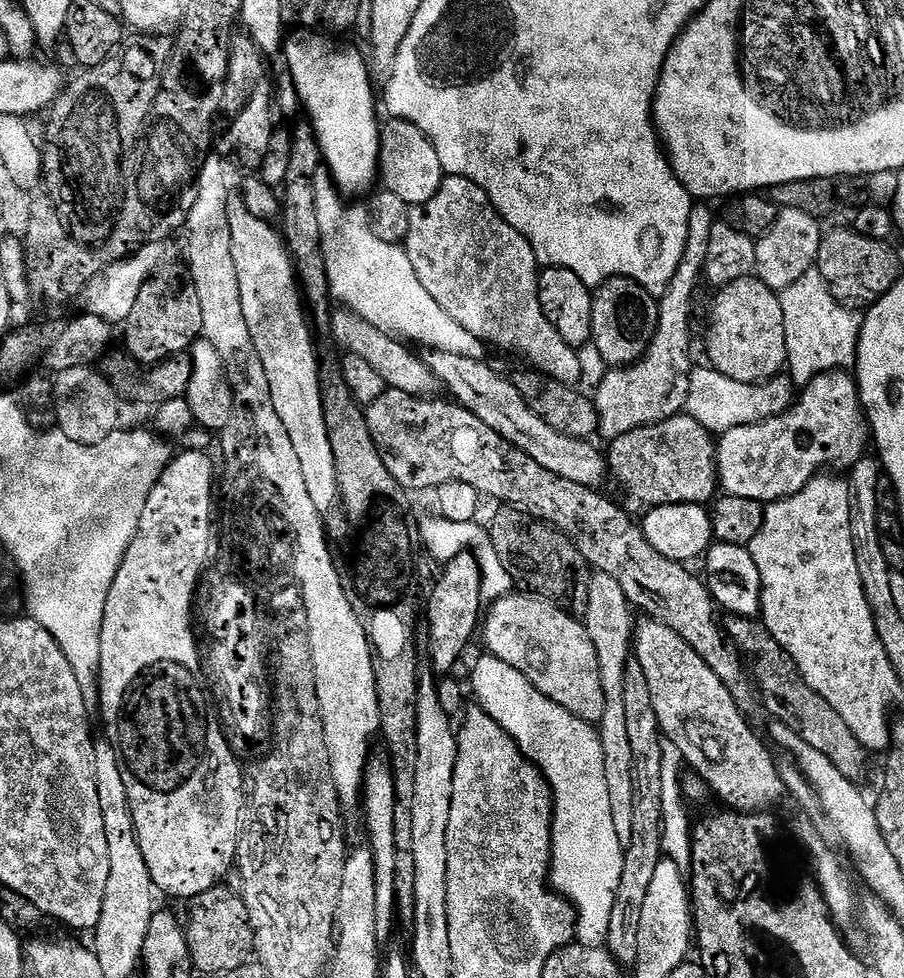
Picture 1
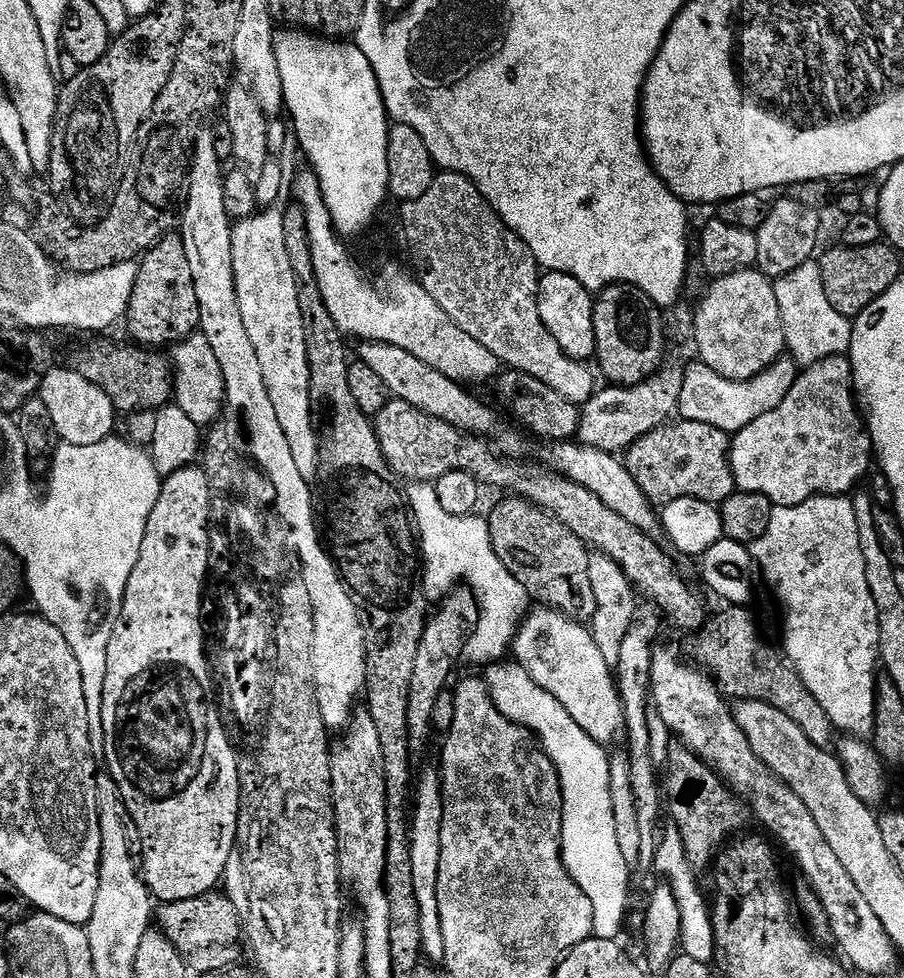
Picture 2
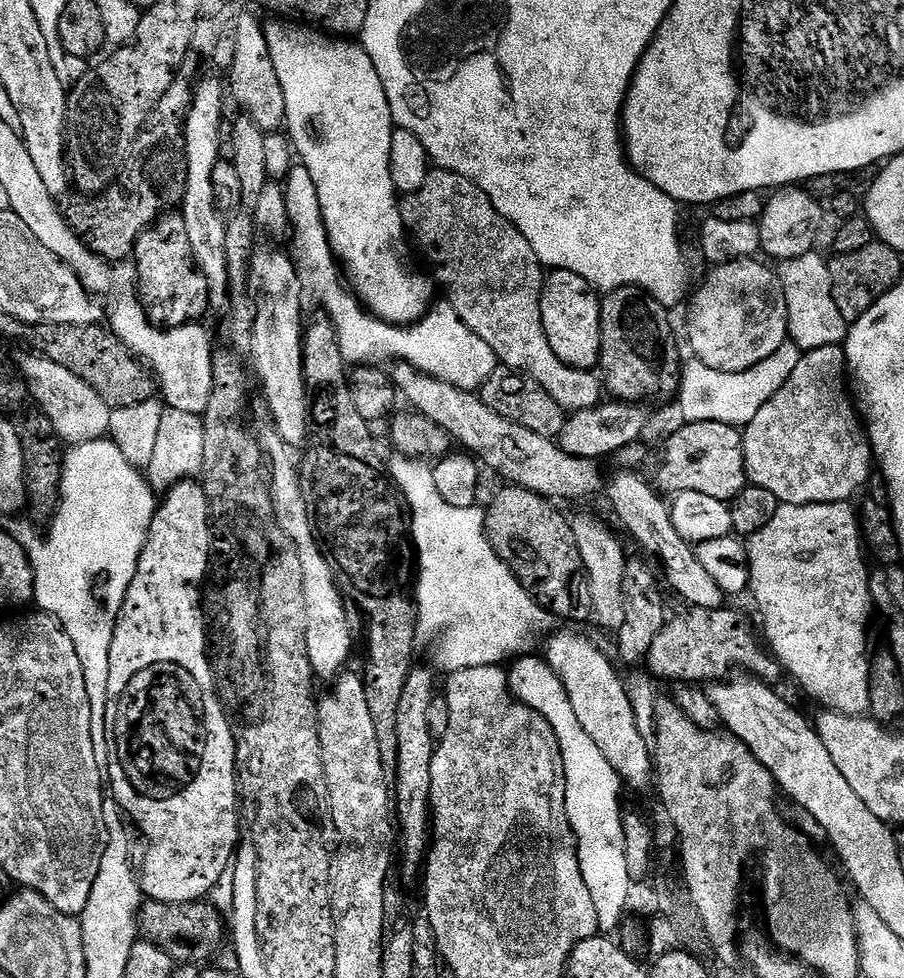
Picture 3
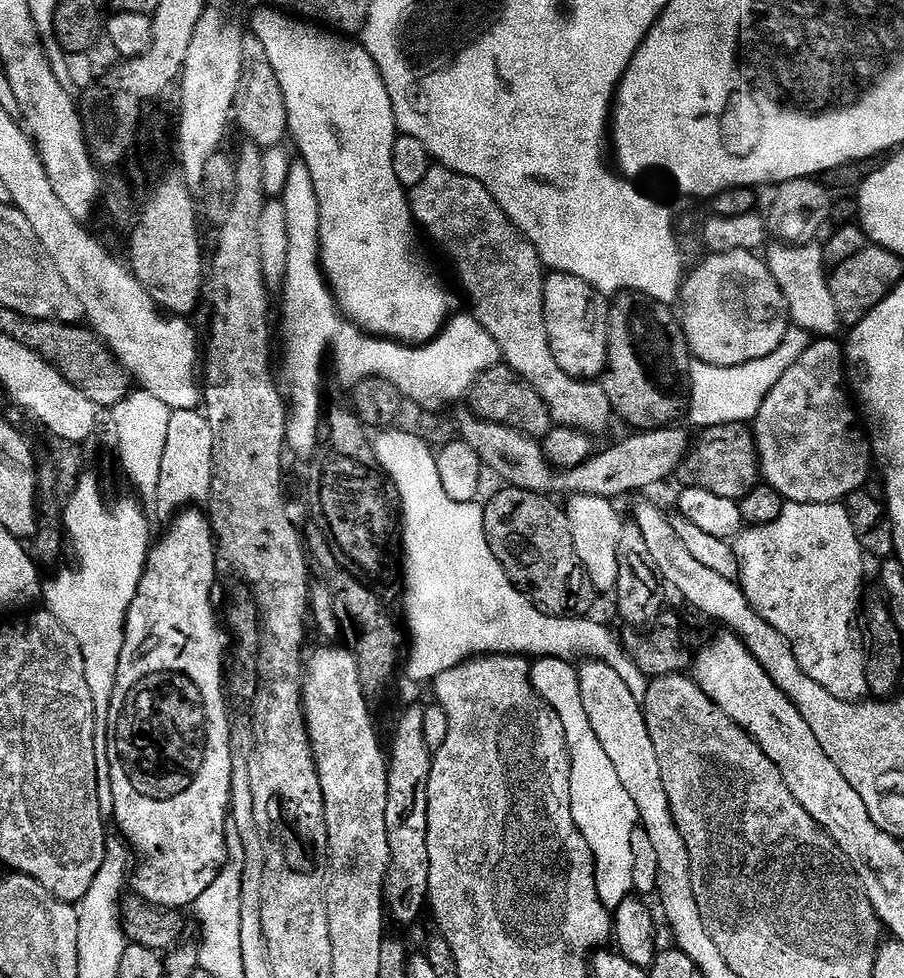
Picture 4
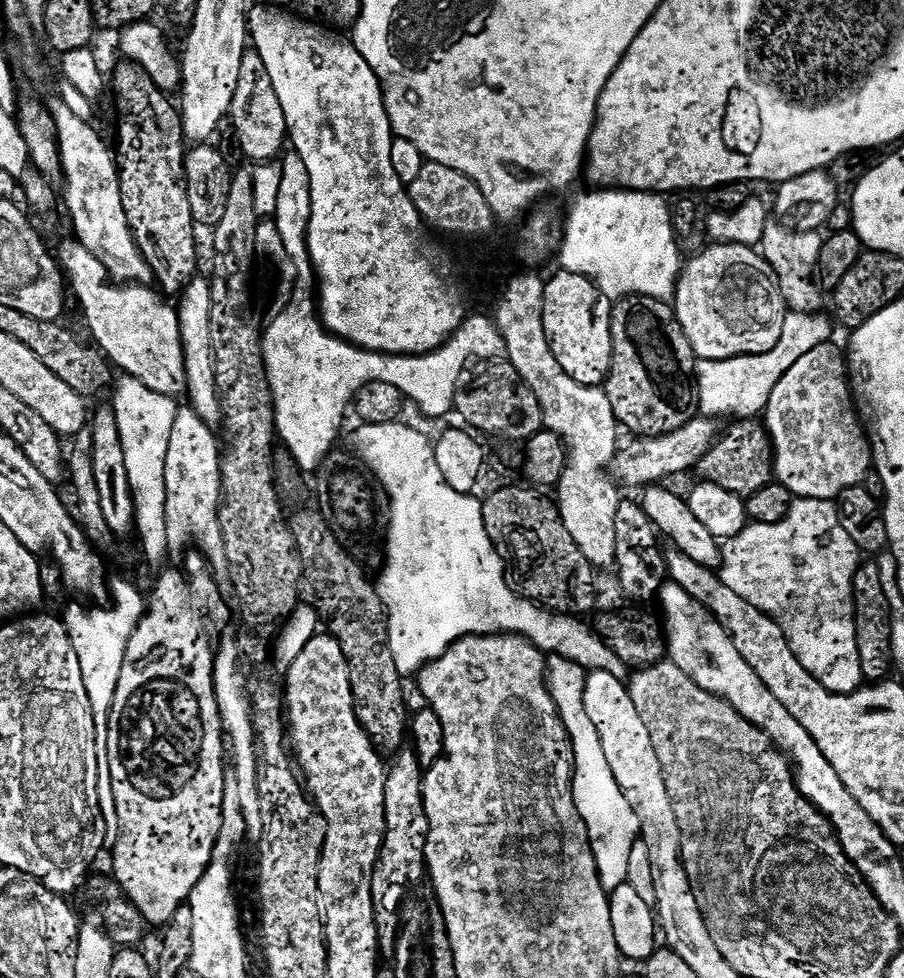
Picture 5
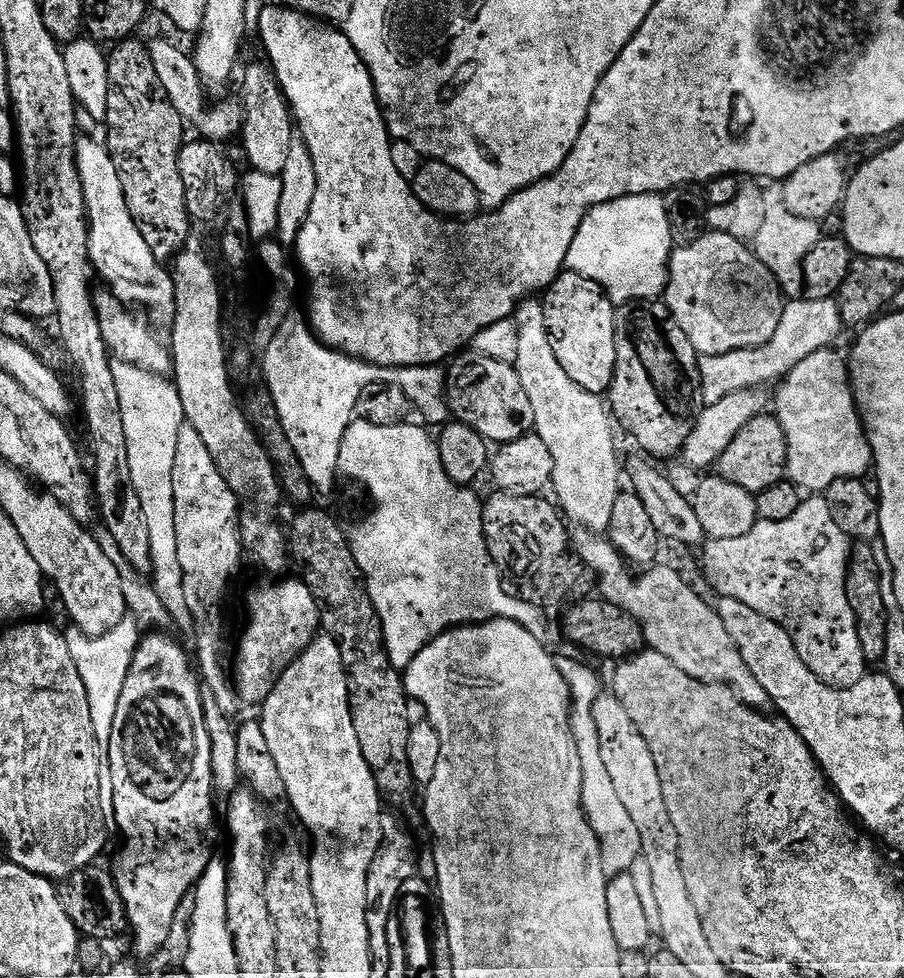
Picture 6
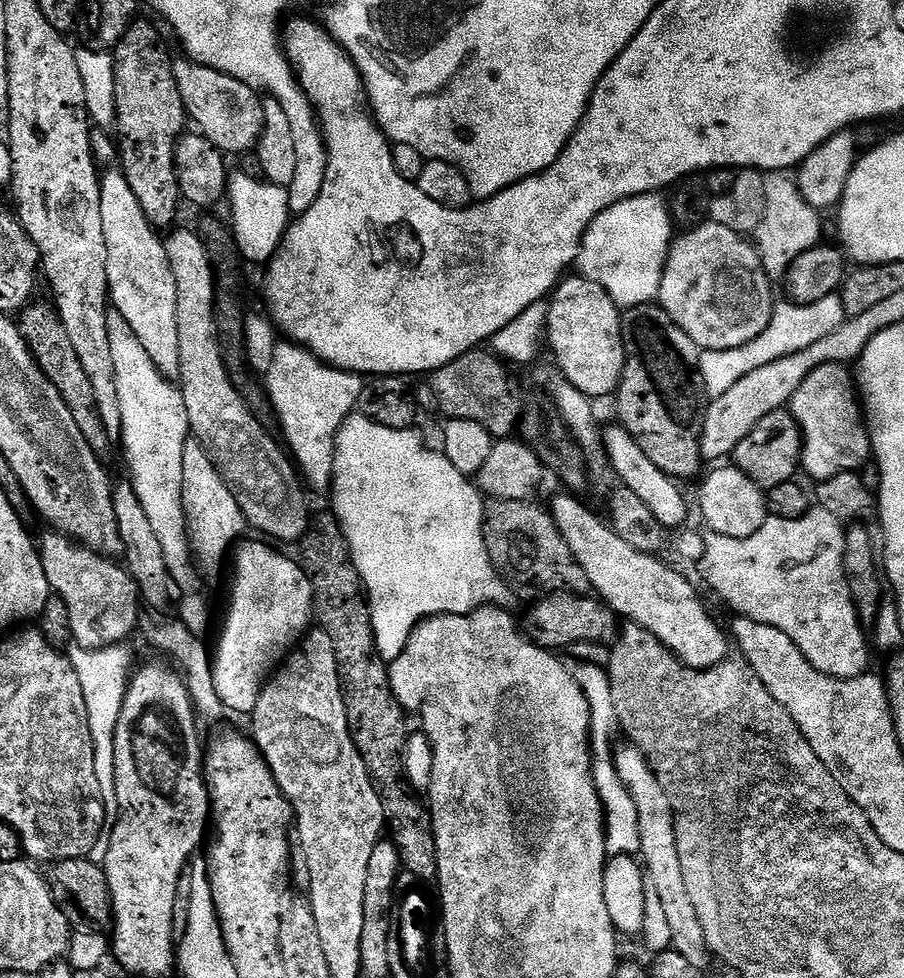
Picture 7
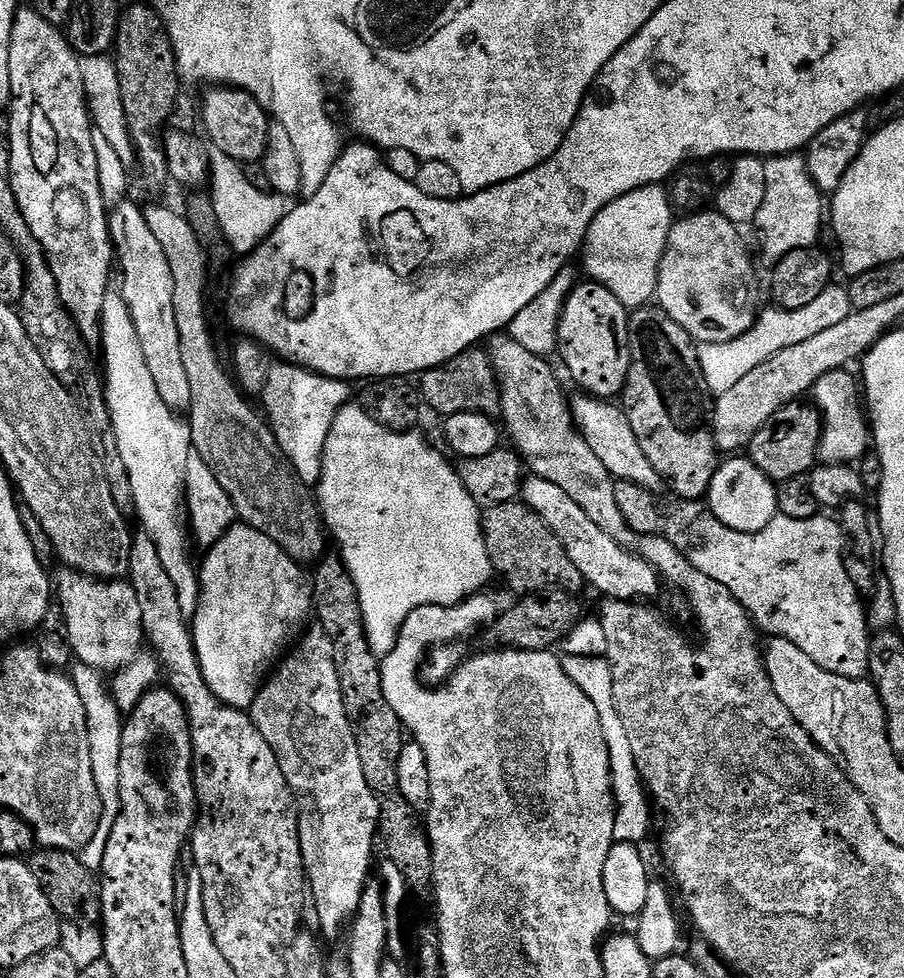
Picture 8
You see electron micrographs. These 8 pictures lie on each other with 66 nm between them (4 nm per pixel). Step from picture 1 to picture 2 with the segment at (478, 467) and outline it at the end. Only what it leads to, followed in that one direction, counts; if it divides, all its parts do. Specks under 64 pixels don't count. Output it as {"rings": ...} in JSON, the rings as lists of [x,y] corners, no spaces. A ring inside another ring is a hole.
{"rings":[[[392,398],[374,417],[376,437],[382,446],[382,454],[392,471],[404,482],[435,482],[442,474],[468,472],[479,480],[481,485],[501,488],[504,494],[526,500],[535,508],[547,512],[562,526],[566,526],[589,549],[601,556],[608,556],[624,571],[629,583],[649,605],[660,613],[676,628],[684,632],[695,633],[704,627],[704,604],[692,593],[692,588],[676,573],[672,560],[652,541],[647,532],[630,526],[622,514],[614,514],[598,494],[590,494],[582,486],[566,477],[548,472],[531,472],[528,468],[519,468],[519,463],[505,458],[487,439],[459,432],[450,422],[410,406],[410,402]]]}

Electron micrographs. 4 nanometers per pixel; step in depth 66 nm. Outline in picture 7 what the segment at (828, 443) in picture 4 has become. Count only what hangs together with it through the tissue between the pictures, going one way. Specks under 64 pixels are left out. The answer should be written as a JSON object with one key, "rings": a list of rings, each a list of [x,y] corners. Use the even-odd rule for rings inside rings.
{"rings":[[[822,364],[798,386],[790,401],[802,437],[802,468],[819,482],[834,474],[860,470],[873,455],[872,438],[858,399],[853,373],[842,364]]]}

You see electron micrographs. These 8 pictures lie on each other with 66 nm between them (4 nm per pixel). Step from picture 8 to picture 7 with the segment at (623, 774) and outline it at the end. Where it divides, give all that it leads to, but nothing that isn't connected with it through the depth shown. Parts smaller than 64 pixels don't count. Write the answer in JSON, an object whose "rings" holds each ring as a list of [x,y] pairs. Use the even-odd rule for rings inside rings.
{"rings":[[[580,662],[572,668],[572,677],[582,686],[586,698],[590,702],[592,715],[592,777],[604,804],[604,818],[608,833],[608,855],[636,856],[640,852],[640,827],[638,826],[638,810],[634,806],[634,798],[626,790],[616,772],[614,748],[608,745],[608,739],[618,732],[618,721],[614,710],[612,687],[608,681],[607,671],[601,665]]]}

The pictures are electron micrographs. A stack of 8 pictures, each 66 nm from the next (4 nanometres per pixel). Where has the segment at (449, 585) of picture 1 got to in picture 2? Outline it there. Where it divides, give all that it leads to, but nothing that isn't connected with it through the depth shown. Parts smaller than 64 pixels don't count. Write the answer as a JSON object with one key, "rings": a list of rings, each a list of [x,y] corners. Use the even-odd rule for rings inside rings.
{"rings":[[[457,586],[443,597],[431,609],[427,617],[422,642],[418,642],[418,658],[414,658],[414,678],[410,678],[410,706],[406,710],[408,723],[409,750],[413,757],[420,755],[428,748],[434,736],[432,718],[434,716],[434,702],[444,689],[449,687],[448,679],[452,676],[452,667],[464,655],[465,643],[476,627],[480,617],[480,607],[472,589],[467,586]]]}

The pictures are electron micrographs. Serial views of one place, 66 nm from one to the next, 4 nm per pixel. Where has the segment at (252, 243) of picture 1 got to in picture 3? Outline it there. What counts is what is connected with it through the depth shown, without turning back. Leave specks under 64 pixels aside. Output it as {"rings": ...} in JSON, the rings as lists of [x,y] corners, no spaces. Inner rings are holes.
{"rings":[[[263,246],[253,251],[252,263],[248,265],[248,295],[256,317],[252,323],[250,347],[252,360],[256,363],[256,376],[268,399],[271,423],[289,448],[299,450],[310,440],[310,393],[304,378],[304,333],[296,266],[293,257],[284,252]]]}

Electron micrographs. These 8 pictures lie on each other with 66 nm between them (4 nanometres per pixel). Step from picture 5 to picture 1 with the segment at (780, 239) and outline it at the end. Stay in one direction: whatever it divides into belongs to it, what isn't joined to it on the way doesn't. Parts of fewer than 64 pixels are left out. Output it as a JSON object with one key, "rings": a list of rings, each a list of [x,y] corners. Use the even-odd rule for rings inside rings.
{"rings":[[[813,270],[802,274],[798,282],[779,293],[779,298],[782,322],[786,326],[786,368],[793,385],[809,384],[823,372],[855,369],[861,321],[853,309],[842,307],[833,298],[820,272]]]}

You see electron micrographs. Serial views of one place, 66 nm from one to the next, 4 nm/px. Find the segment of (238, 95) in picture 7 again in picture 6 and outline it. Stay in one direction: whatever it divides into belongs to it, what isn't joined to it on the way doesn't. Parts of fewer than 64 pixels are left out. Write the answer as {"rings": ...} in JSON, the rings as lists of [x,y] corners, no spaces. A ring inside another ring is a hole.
{"rings":[[[156,40],[147,45],[148,53],[154,61],[158,78],[162,86],[166,86],[166,94],[170,98],[174,110],[182,114],[185,125],[197,128],[199,135],[205,140],[225,142],[231,136],[239,137],[244,131],[244,106],[239,99],[224,100],[221,104],[207,104],[204,101],[206,85],[200,79],[200,71],[196,69],[195,59],[188,56],[172,40]]]}

